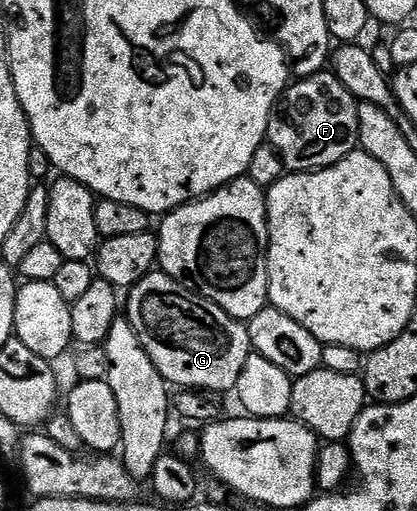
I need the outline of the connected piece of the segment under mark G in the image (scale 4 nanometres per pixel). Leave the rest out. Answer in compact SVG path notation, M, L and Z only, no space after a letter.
M161 273L145 275L135 287L129 288L127 295L130 296L124 299L125 318L129 319L132 329L136 329L140 345L144 345L148 357L152 357L156 369L166 378L167 384L175 388L178 386L178 389L197 389L202 393L233 392L237 388L240 373L252 353L249 328L241 320L234 319L224 309L220 309L220 305L202 298L189 286Z

